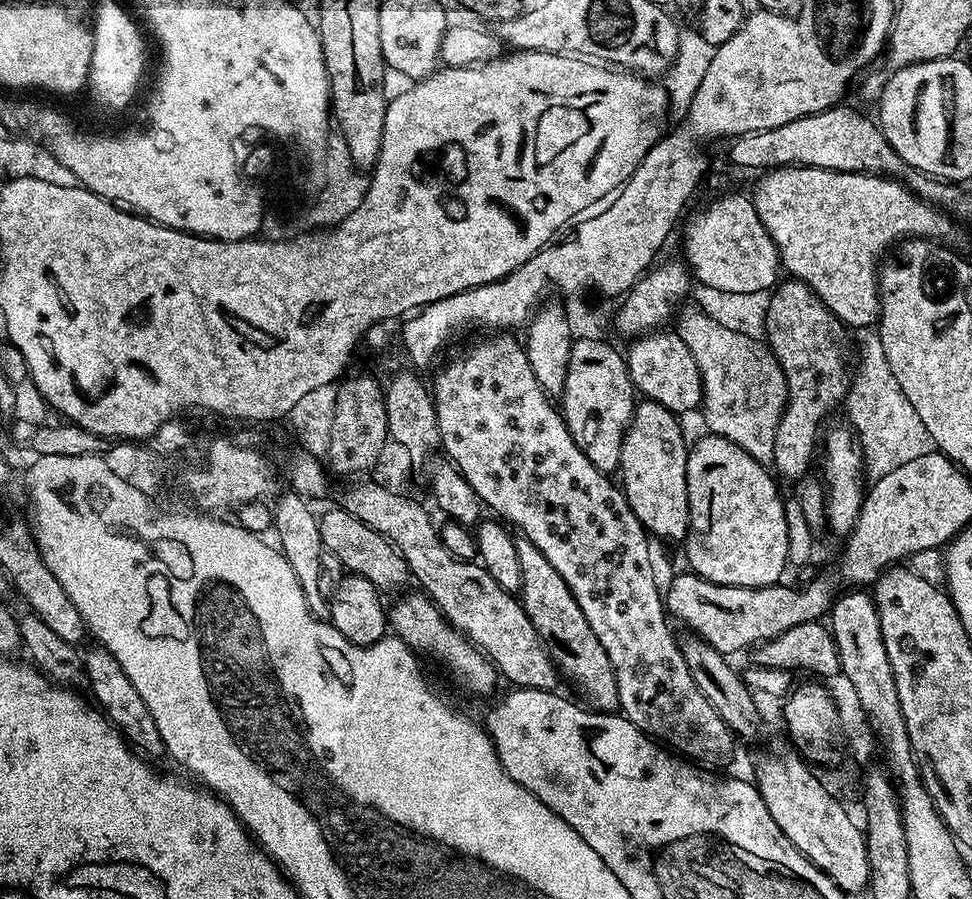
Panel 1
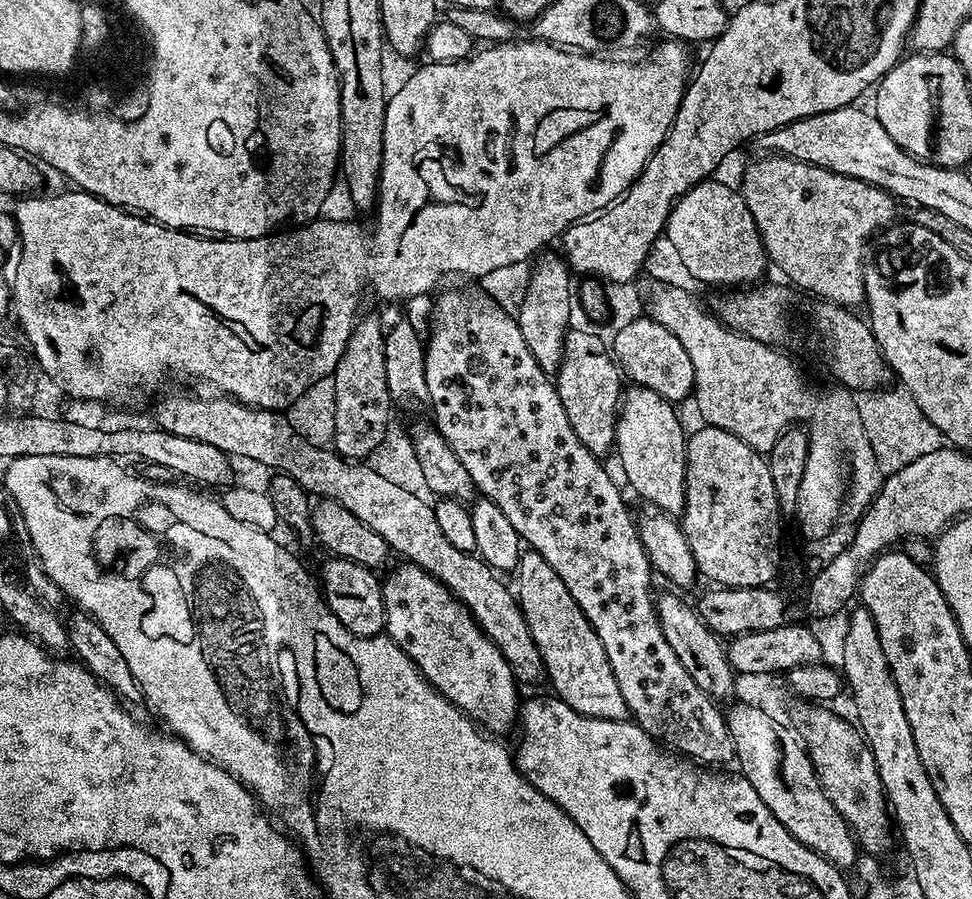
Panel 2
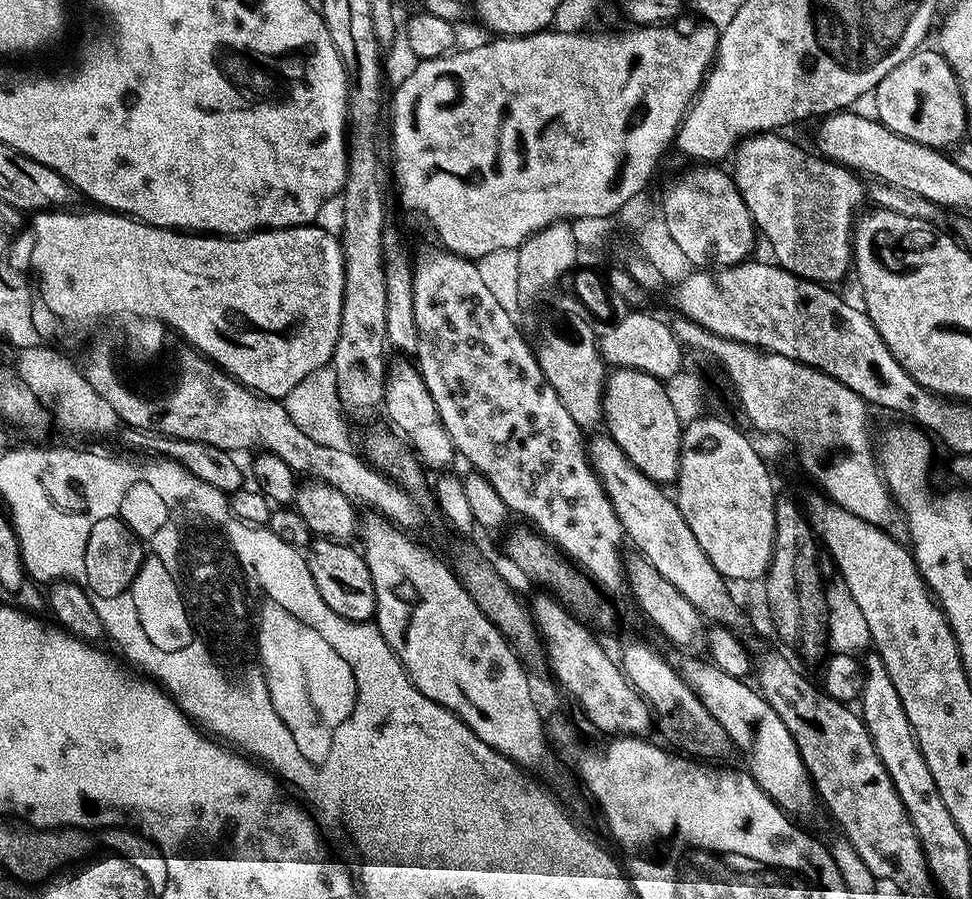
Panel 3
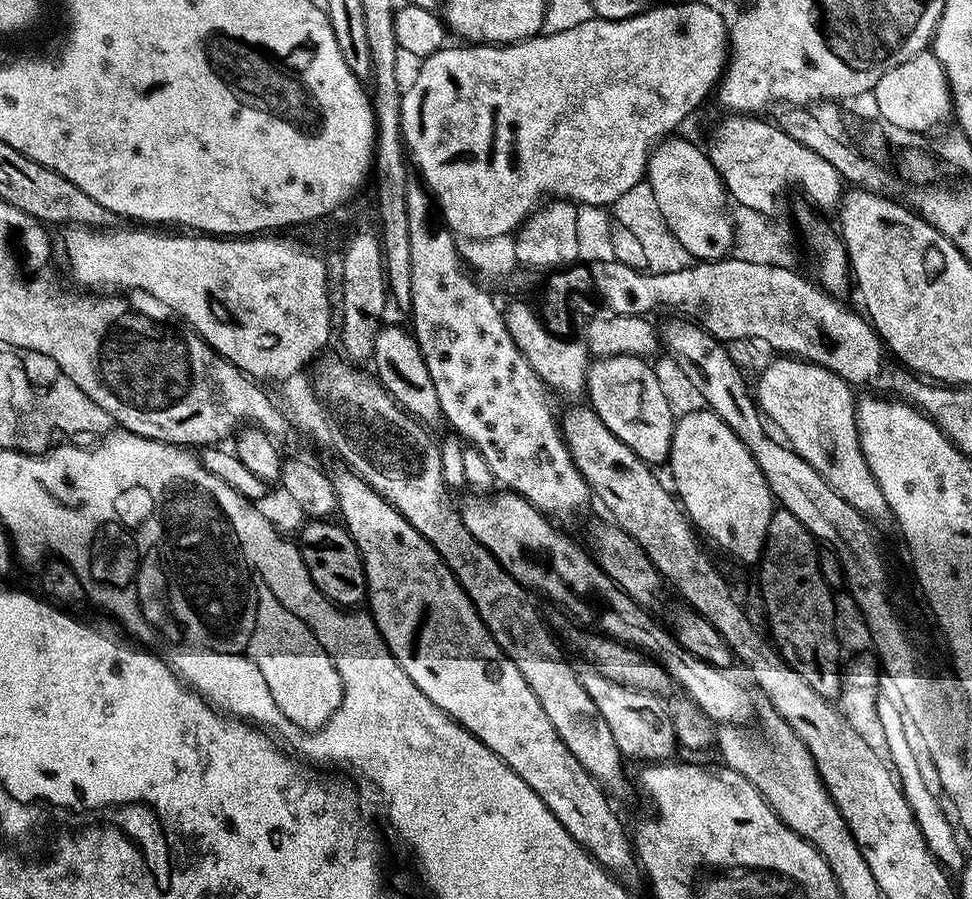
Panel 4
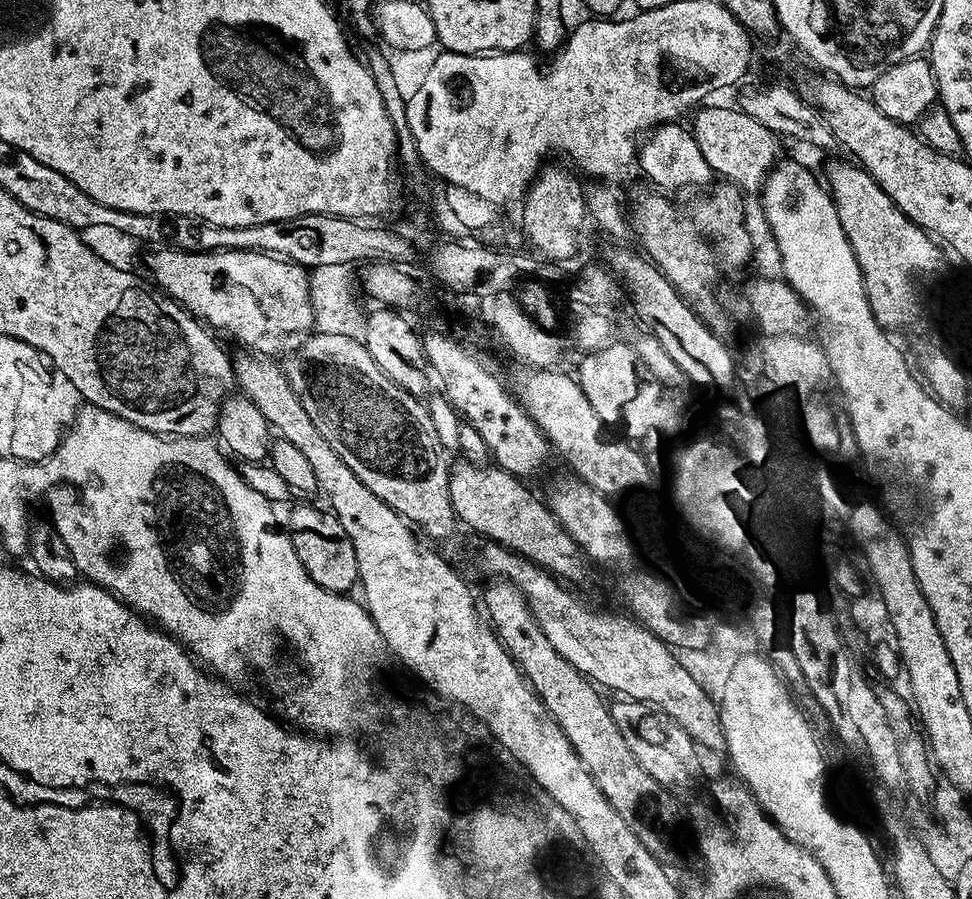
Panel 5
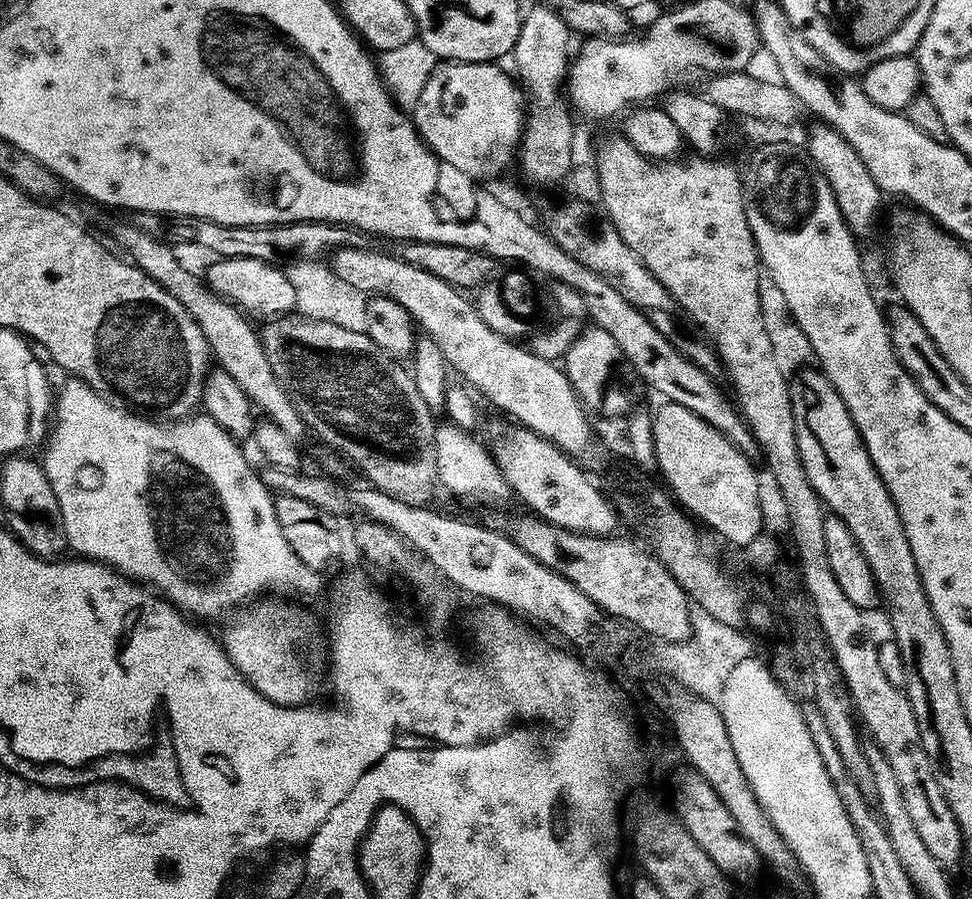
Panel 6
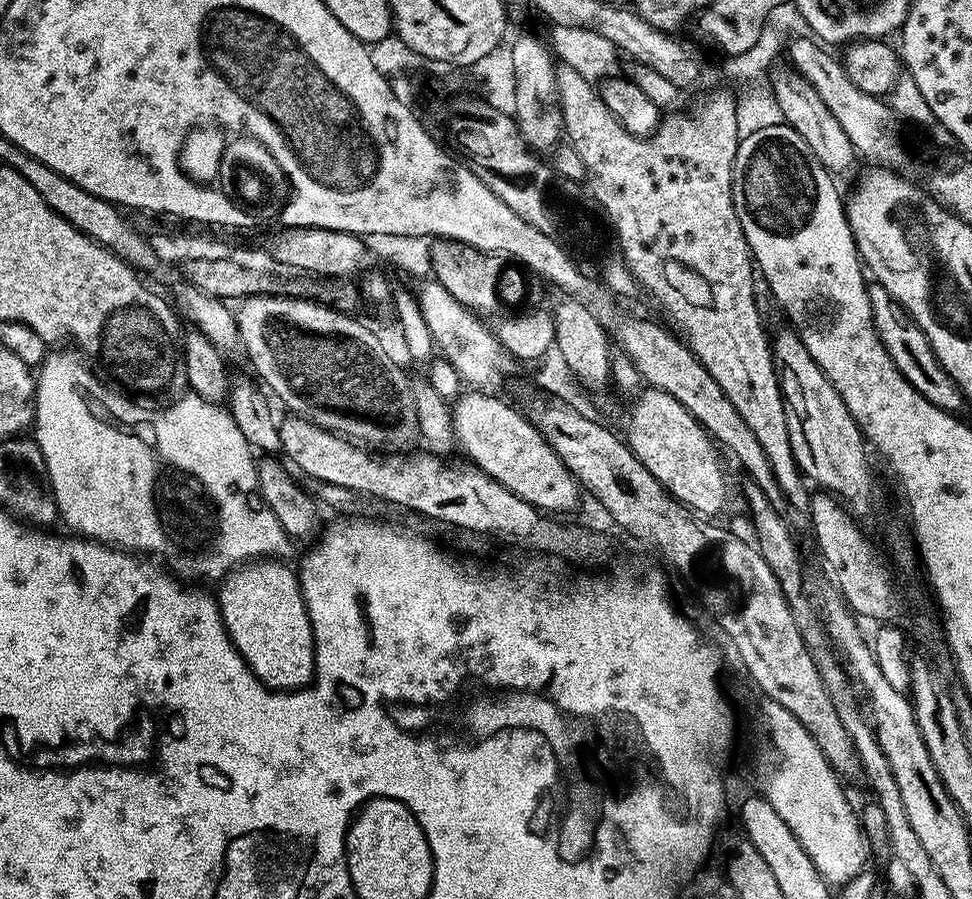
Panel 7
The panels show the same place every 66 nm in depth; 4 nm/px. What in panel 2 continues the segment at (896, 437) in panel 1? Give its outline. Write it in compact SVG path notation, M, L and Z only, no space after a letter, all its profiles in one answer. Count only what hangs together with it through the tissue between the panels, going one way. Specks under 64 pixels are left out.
M860 390L855 393L855 400L862 426L865 427L866 438L873 447L877 464L881 471L887 474L902 470L902 466L914 462L914 458L922 458L922 454L930 454L930 450L945 447L946 441L938 426L934 426L934 422L930 422L930 418L922 414L922 410L907 392L884 391Z

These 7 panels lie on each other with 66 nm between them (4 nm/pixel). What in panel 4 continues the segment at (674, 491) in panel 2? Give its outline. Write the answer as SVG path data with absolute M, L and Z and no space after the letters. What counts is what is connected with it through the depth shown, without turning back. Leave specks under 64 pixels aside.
M630 355L605 356L596 358L588 366L586 400L598 418L638 458L650 466L663 465L672 445L674 417L669 403L662 394L661 383L655 377L653 365L647 359Z

